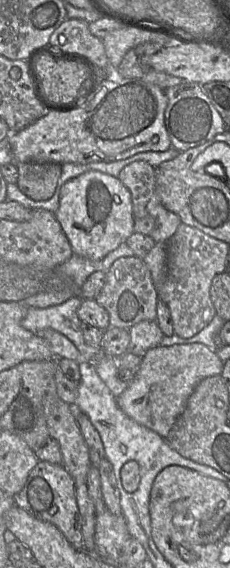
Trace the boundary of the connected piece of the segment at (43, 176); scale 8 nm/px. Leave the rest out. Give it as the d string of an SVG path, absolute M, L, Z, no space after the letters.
M54 162L16 163L19 176L17 186L34 200L50 199L62 173L62 164Z

